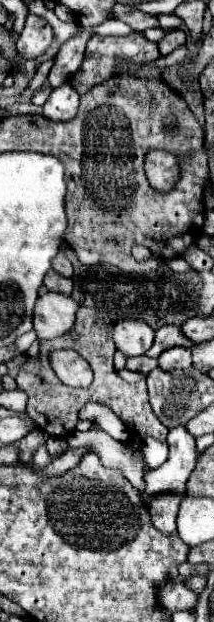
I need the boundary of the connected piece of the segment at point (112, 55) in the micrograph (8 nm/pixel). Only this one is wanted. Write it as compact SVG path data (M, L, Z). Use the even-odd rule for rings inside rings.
M142 33L128 35L128 37L102 37L102 35L94 35L94 39L90 39L90 43L86 47L86 59L84 59L82 67L76 71L76 75L70 77L70 85L74 85L76 91L80 95L84 95L92 87L96 87L96 85L104 83L106 79L110 79L116 65L120 65L120 63L152 63L158 57L160 57L158 45L148 41Z

